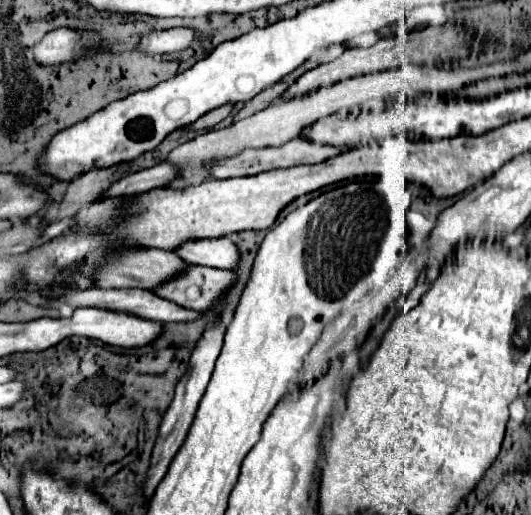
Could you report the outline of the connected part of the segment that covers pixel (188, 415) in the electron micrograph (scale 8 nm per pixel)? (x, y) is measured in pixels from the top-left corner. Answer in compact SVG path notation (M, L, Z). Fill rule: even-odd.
M216 315L212 321L208 321L200 341L196 343L194 351L192 351L192 359L190 359L190 365L188 365L188 371L186 375L180 379L180 383L176 385L176 397L172 401L172 405L168 407L168 413L164 415L164 421L160 425L160 437L156 441L156 447L154 447L154 453L152 453L152 471L148 471L148 481L146 481L146 487L144 487L144 493L146 497L152 497L154 495L154 489L158 487L158 483L162 481L162 477L166 475L168 471L168 465L172 461L172 457L176 455L176 451L180 449L186 433L188 433L188 427L194 419L194 413L198 409L198 403L200 403L200 397L204 395L206 391L206 385L210 381L210 375L212 375L212 367L214 367L214 361L216 357L220 355L220 349L222 349L222 337L224 337L224 329L226 329L226 317L224 315Z

